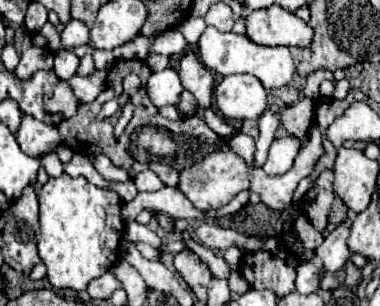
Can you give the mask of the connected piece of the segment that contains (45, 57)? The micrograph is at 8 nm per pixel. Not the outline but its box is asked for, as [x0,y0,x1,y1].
[16,31,52,79]

